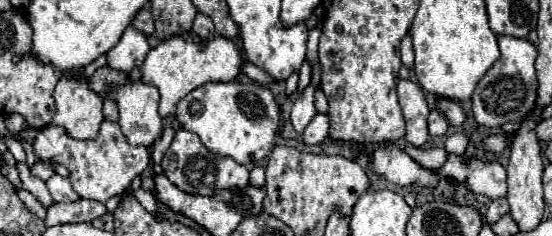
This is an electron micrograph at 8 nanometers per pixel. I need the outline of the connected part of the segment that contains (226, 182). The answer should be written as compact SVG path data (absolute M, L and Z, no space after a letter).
M179 129L173 137L173 143L161 163L165 177L177 185L185 193L195 195L213 195L217 189L233 189L233 187L247 187L249 183L249 169L235 163L231 157L221 157L211 153L199 139L199 135Z

